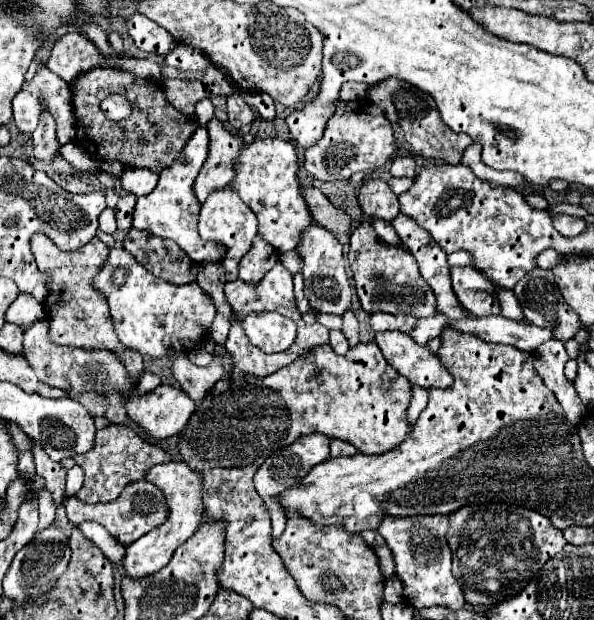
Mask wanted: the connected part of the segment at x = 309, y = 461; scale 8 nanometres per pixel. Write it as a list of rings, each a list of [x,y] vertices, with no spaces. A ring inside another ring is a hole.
[[[310,433],[310,435],[304,435],[304,437],[298,437],[292,445],[280,449],[276,455],[268,457],[262,467],[256,471],[254,475],[254,485],[256,485],[256,491],[258,495],[264,499],[268,511],[270,511],[270,517],[272,517],[272,537],[280,537],[284,527],[286,527],[286,515],[282,511],[282,505],[276,505],[276,497],[294,487],[296,483],[300,483],[300,479],[304,479],[304,475],[308,475],[308,471],[326,461],[330,457],[330,439],[322,433]]]

